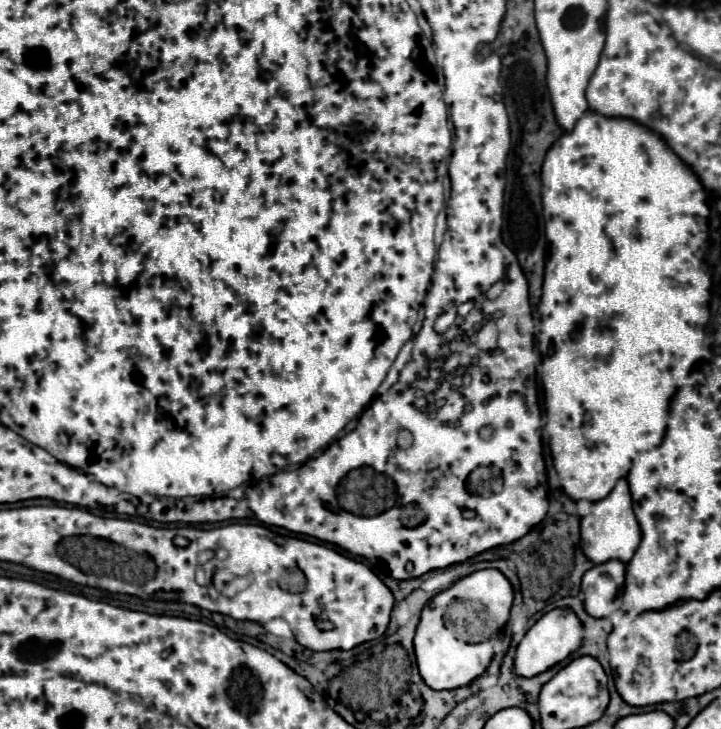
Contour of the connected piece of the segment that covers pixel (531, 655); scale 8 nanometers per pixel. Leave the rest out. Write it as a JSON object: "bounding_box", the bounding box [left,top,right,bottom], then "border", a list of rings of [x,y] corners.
{"bounding_box":[514,608,582,678],"border":[[[554,608],[546,612],[522,638],[514,654],[514,672],[524,678],[532,678],[540,672],[546,672],[550,666],[568,658],[582,644],[582,626],[578,618],[574,618],[572,610]]]}

